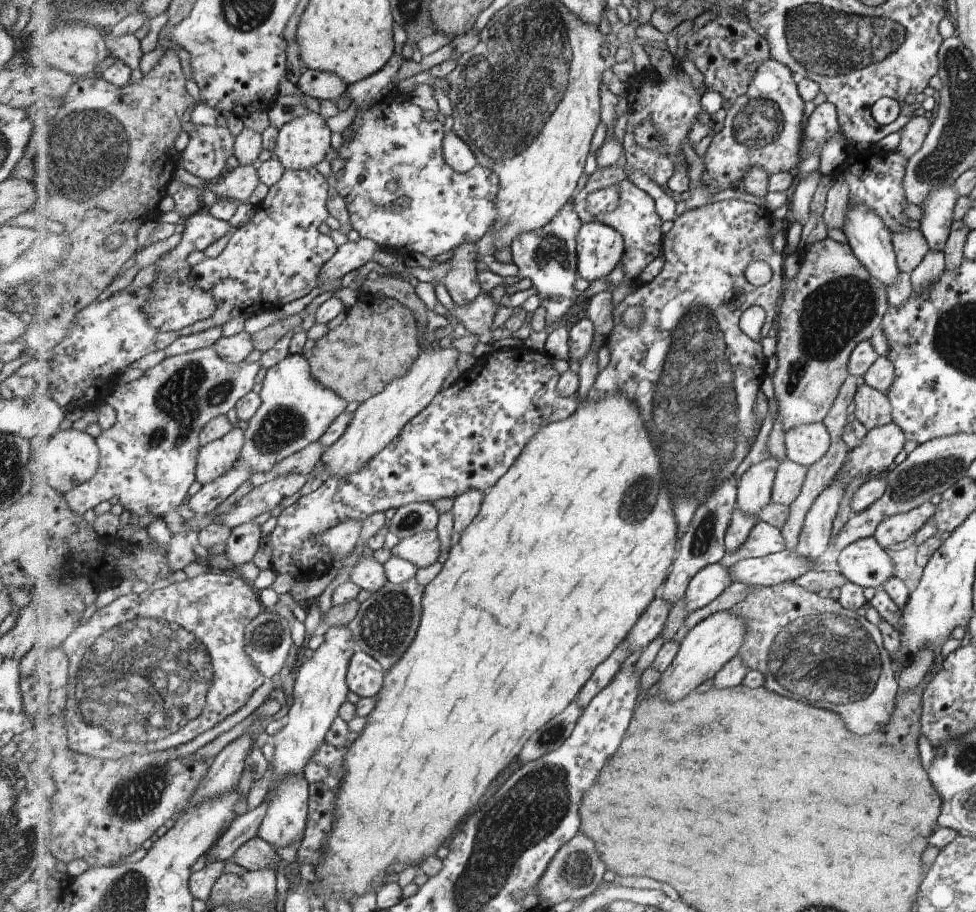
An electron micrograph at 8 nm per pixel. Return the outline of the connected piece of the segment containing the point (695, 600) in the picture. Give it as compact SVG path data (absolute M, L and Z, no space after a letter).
M714 563L699 572L690 583L685 596L686 608L692 614L712 604L734 583L732 567Z

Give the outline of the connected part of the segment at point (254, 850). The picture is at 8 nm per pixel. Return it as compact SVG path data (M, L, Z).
M256 836L244 843L234 854L232 860L246 868L246 870L257 871L272 867L276 872L282 858L278 852L262 836Z

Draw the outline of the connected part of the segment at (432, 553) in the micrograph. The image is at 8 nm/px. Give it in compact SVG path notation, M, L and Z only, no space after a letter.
M434 529L395 541L392 552L394 555L411 560L419 568L426 568L440 558L440 550L442 549L443 542L439 529Z

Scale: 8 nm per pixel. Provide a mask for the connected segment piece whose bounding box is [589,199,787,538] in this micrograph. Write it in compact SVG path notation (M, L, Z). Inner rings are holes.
M729 199L726 201L719 201L717 203L710 203L705 207L697 209L686 210L675 221L672 230L665 235L665 258L666 263L662 272L651 282L644 284L637 292L630 292L630 294L616 307L616 326L613 333L608 337L607 344L611 352L610 364L599 374L599 379L596 381L594 388L589 396L589 399L594 401L601 401L608 395L615 395L617 392L625 393L634 401L637 401L641 407L641 413L645 418L645 422L649 430L654 430L654 434L658 434L658 442L660 450L662 450L662 462L666 466L668 472L668 482L670 484L670 491L674 495L674 508L677 512L677 519L680 523L680 536L683 536L689 531L694 522L694 517L698 509L707 502L714 492L716 492L727 480L732 479L736 470L740 468L740 464L746 460L746 456L750 454L758 434L760 434L761 420L758 418L758 394L762 390L762 384L766 378L766 366L768 366L768 356L764 354L764 344L760 340L754 340L749 334L744 332L741 325L741 318L746 309L749 309L754 304L763 306L768 313L766 326L763 330L763 338L768 337L770 330L778 326L778 318L781 313L781 304L785 296L787 279L784 272L784 264L786 264L786 256L782 252L776 252L772 238L770 238L770 230L772 230L772 213L767 207L762 208L755 203L745 202L740 199ZM754 261L766 261L773 266L775 272L774 278L764 286L756 286L747 279L748 267ZM642 305L646 311L646 322L640 328L630 328L626 326L623 321L624 312L630 306Z

